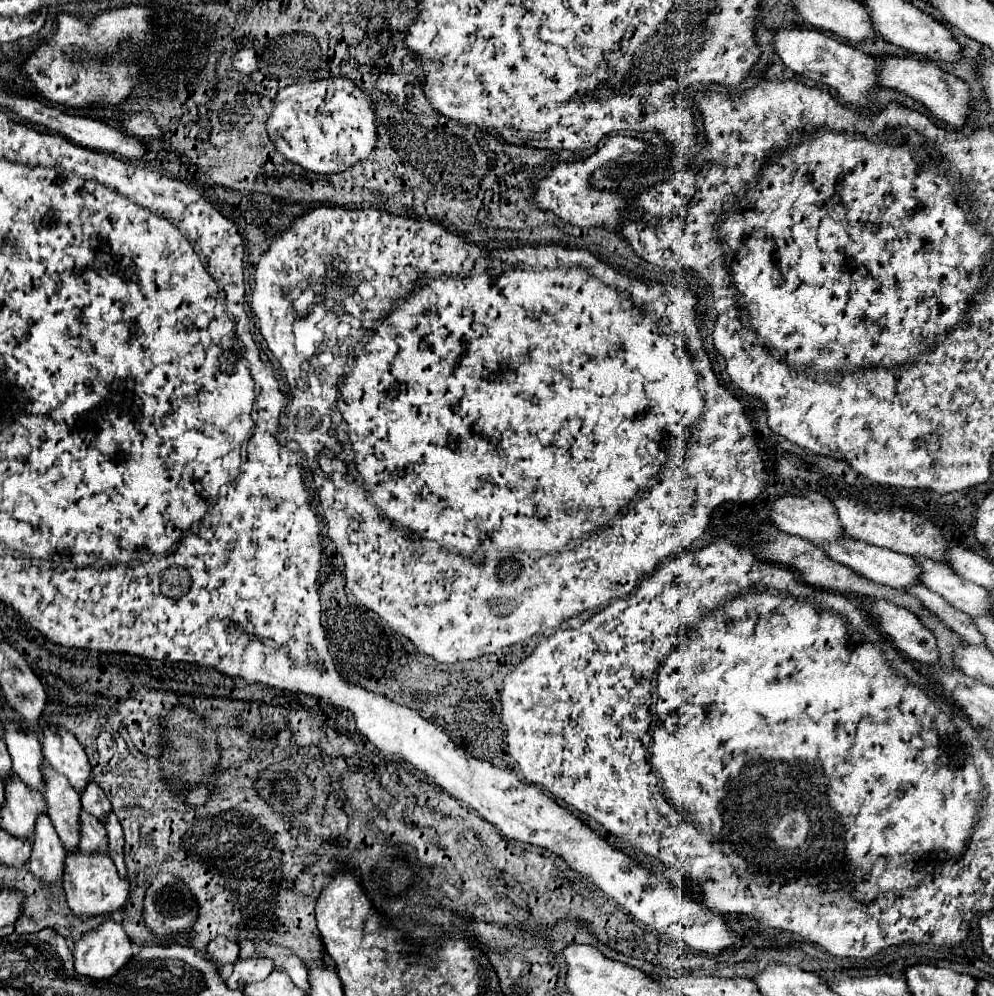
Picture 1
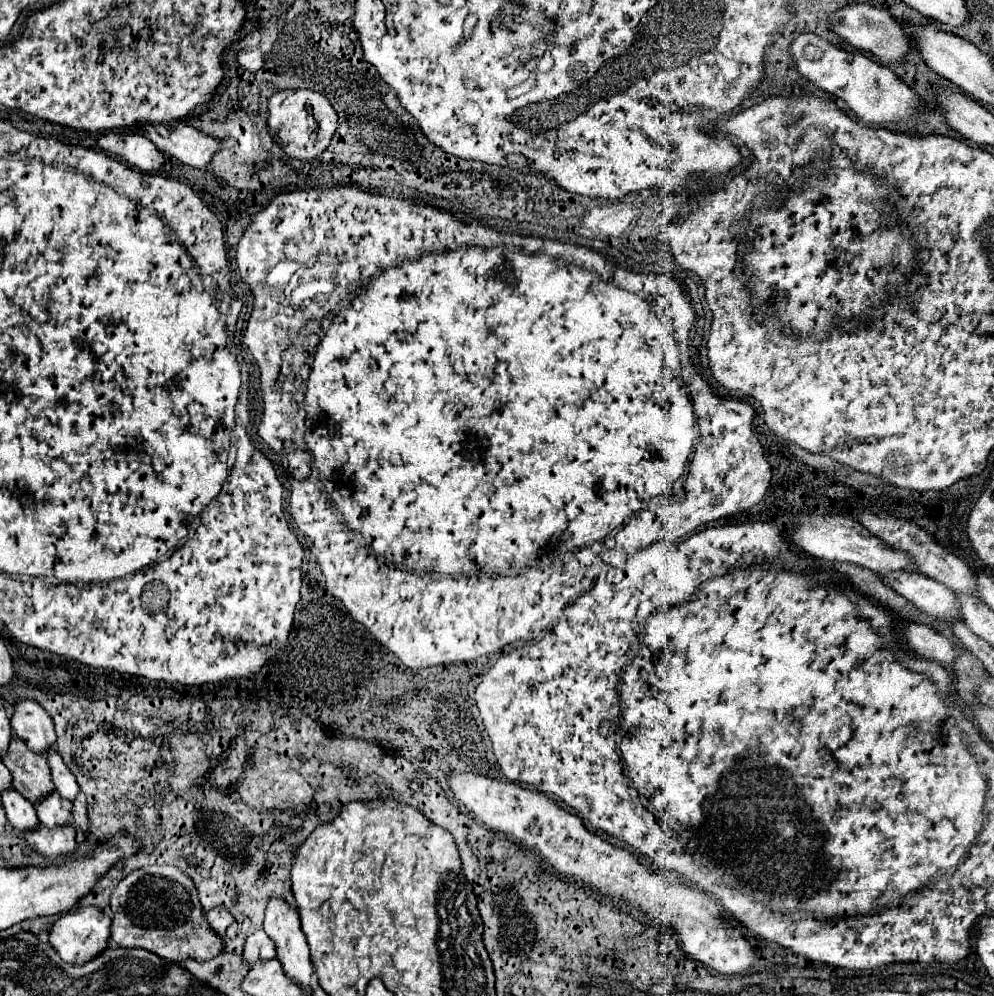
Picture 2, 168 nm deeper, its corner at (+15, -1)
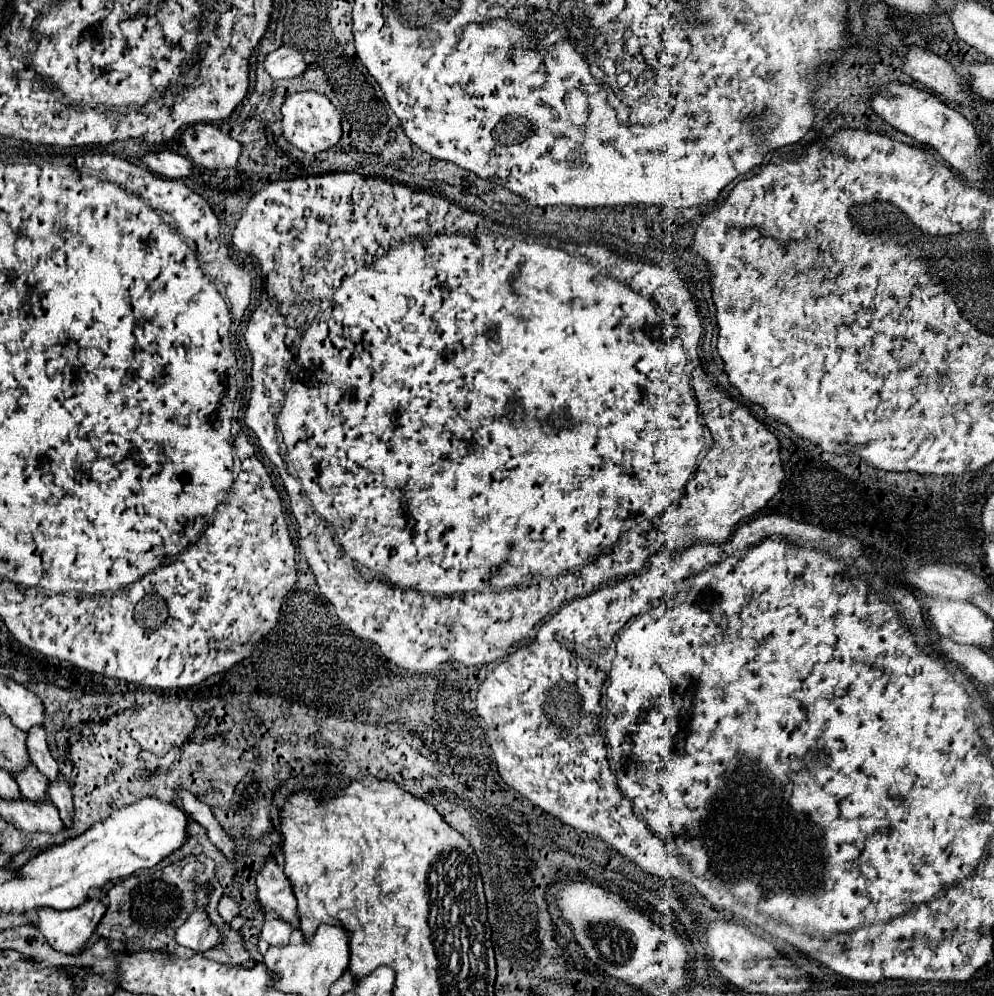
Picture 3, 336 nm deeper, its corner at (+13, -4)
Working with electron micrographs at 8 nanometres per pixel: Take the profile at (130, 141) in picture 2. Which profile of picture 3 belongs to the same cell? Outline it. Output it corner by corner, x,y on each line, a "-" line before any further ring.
150,151
144,155
144,165
166,179
182,179
190,173
190,163
174,151

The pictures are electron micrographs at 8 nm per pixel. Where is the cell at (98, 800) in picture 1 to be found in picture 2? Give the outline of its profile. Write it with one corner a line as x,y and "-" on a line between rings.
54,746
48,748
46,752
46,758
48,758
48,766
50,766
50,772
52,772
52,782
54,782
54,788
68,800
74,800
76,794
80,792
78,784
76,784
76,778
72,776
72,772
68,770
68,766
62,762
60,754
56,752

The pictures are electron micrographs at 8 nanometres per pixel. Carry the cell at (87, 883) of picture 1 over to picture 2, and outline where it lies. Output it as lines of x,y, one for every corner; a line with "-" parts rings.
38,824
34,830
24,832
24,838
30,848
44,856
66,856
76,848
76,832
72,826
56,826
48,830
46,826

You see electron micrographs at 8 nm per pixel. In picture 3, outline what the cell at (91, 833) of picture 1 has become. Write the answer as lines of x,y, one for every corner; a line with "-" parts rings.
30,765
30,767
24,769
22,773
18,773
14,779
18,781
22,795
24,795
28,801
38,803
38,801
46,801
46,799
48,799
48,793
46,793
46,789
48,789
48,779
46,779
34,765

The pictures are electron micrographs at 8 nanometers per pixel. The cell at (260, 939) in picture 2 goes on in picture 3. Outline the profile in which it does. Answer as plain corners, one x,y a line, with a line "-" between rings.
266,917
264,921
264,927
262,927
262,933
260,933
260,939
264,939
270,947
284,947
290,943
290,927
280,921
280,919
274,919
274,917

